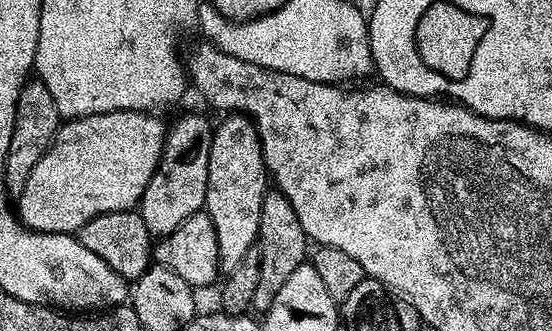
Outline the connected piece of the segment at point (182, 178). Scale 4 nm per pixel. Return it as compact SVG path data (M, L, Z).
M189 112L168 125L161 161L157 163L151 182L147 182L147 190L143 190L139 205L150 237L169 236L179 230L179 226L183 226L191 214L204 209L207 198L207 158L211 158L213 130L214 125L209 124L208 118L197 112Z

